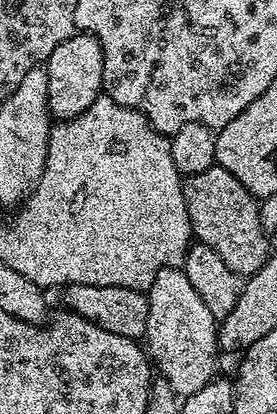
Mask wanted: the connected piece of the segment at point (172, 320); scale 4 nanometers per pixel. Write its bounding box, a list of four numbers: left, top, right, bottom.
[144,268,221,397]

